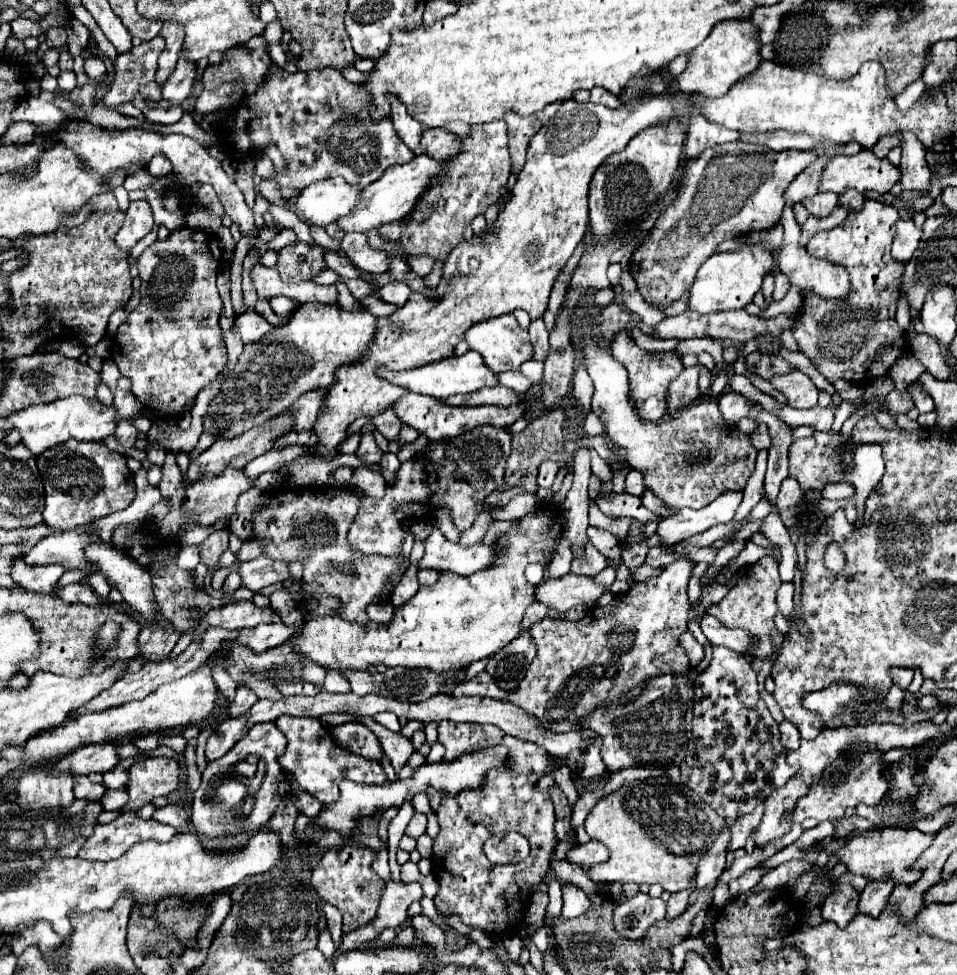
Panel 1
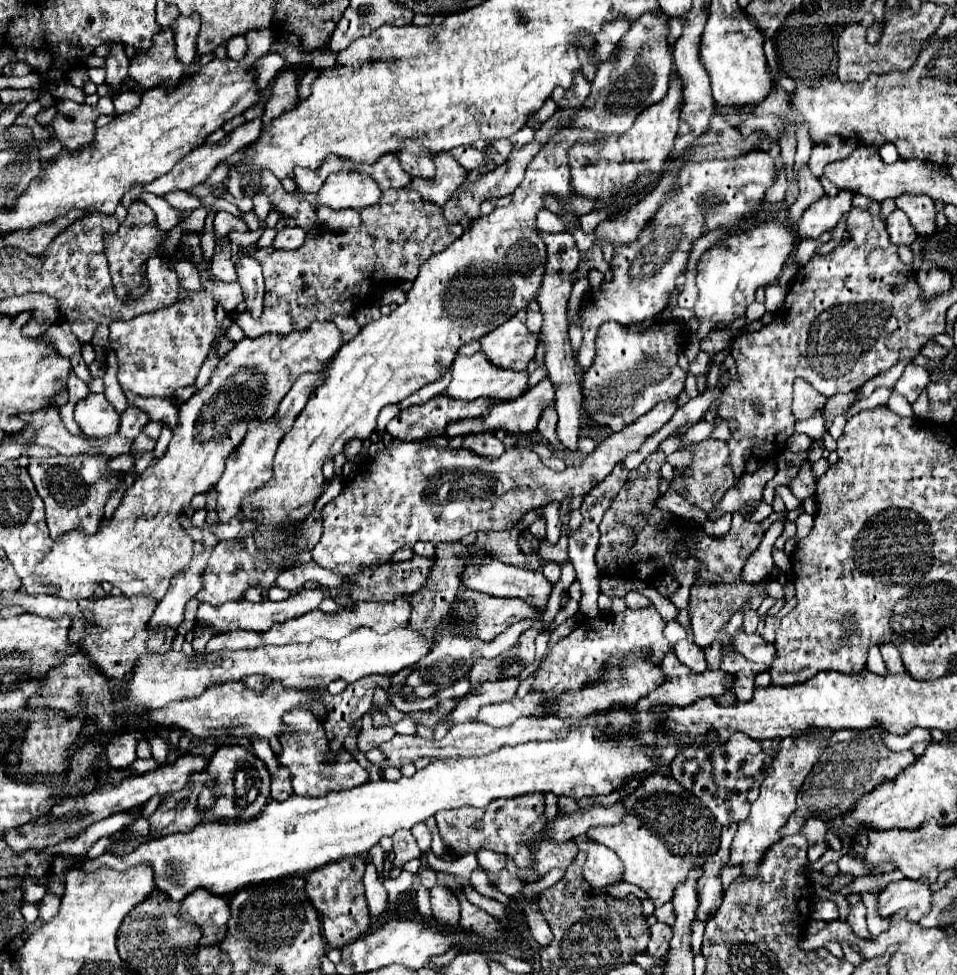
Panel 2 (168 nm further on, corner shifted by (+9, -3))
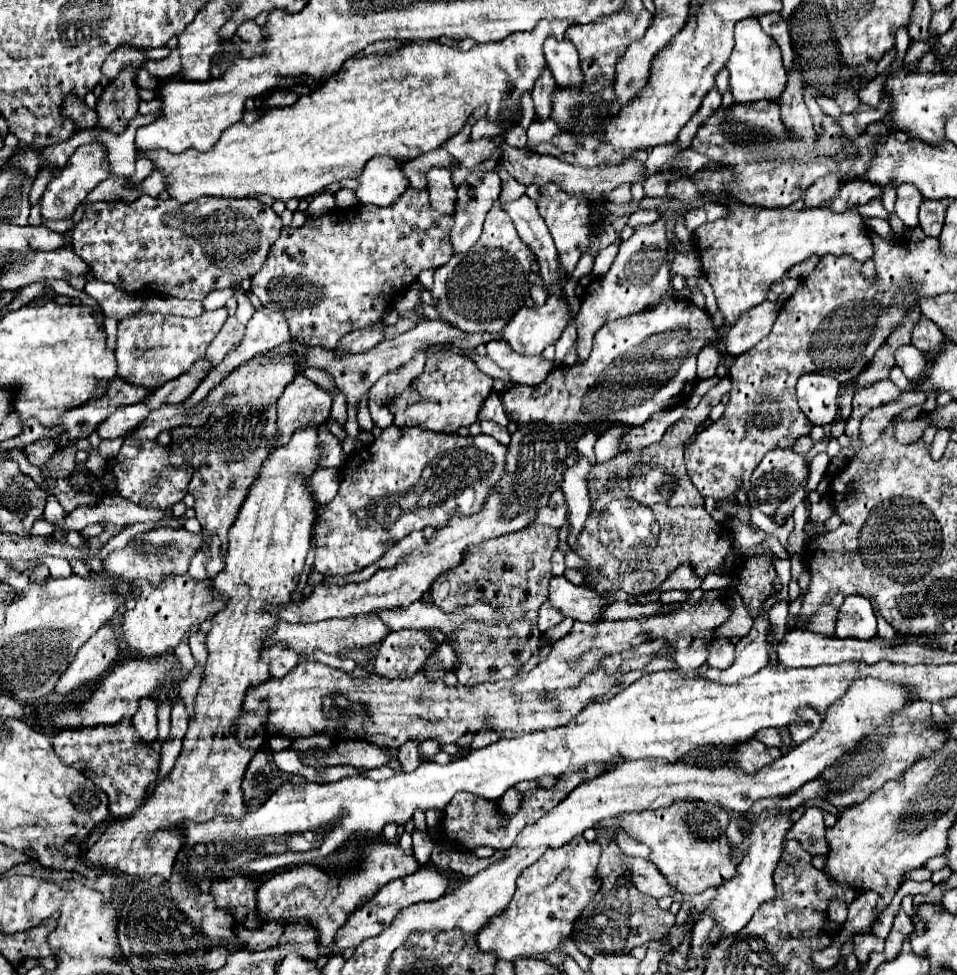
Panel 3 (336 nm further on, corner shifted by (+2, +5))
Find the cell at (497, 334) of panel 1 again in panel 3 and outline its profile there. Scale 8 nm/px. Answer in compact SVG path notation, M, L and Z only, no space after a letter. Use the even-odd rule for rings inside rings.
M547 298L547 302L543 306L537 308L521 308L505 326L503 330L503 340L519 354L523 356L537 356L541 354L547 346L555 344L557 338L561 336L561 332L565 330L569 322L569 308L567 308L567 300L563 298L563 304L559 304L559 300L551 300Z

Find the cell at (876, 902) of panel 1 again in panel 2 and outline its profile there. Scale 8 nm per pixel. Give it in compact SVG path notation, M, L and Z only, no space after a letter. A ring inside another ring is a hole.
M858 902L856 906L850 906L850 916L848 916L848 924L852 928L856 928L856 932L862 932L866 928L866 918L864 918L866 908L862 906L862 902Z

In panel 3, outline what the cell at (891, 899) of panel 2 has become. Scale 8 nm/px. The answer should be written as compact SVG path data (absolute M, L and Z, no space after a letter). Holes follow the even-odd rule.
M863 892L849 904L849 916L843 926L843 934L865 934L873 930L875 922L875 906L877 906L879 894L877 892Z

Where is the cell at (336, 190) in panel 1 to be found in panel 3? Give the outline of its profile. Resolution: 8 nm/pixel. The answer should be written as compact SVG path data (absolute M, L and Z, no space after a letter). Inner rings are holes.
M369 160L365 170L357 176L355 196L361 204L387 206L409 186L399 170L401 160Z

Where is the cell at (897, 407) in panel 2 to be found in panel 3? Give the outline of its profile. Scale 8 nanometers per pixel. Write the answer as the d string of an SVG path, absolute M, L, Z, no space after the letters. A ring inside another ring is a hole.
M893 368L893 370L891 370L889 380L891 380L899 390L911 390L911 382L903 376L903 372L901 372L899 368Z

